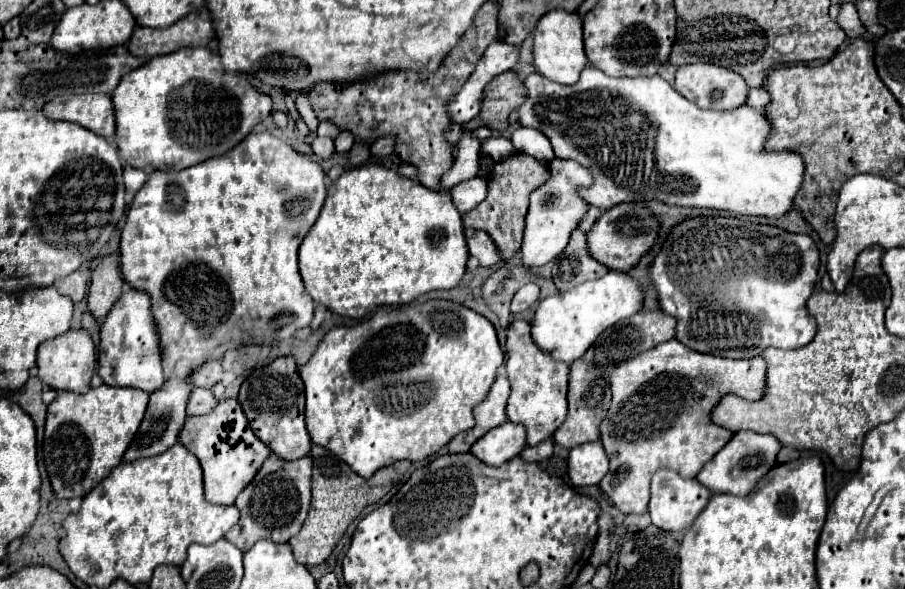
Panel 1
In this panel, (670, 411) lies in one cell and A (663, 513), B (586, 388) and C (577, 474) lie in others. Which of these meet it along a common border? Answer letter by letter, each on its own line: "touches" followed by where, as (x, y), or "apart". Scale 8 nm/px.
A: touches (655, 473)
B: touches (611, 374)
C: touches (608, 460)

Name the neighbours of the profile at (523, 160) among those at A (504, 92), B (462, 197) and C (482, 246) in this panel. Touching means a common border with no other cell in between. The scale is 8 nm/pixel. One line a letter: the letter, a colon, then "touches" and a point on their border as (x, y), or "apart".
A: apart
B: touches (480, 201)
C: touches (491, 239)

